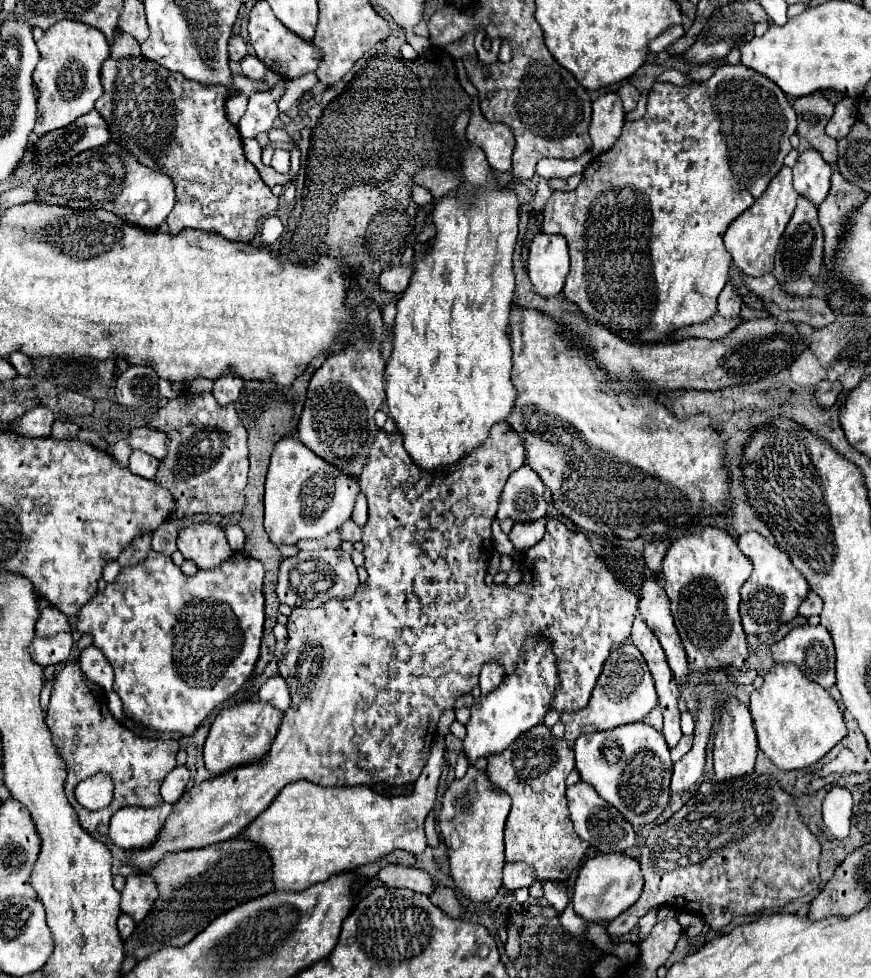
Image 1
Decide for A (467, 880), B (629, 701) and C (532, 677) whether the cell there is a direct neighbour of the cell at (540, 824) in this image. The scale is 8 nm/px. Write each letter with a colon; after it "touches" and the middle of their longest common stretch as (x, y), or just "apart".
A: touches (508, 812)
B: touches (567, 742)
C: touches (514, 740)

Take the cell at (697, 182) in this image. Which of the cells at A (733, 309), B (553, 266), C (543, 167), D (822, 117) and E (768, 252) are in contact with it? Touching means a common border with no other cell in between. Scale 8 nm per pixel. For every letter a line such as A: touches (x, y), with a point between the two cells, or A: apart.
A: touches (718, 296)
B: touches (568, 253)
C: touches (587, 165)
D: touches (795, 115)
E: touches (745, 211)

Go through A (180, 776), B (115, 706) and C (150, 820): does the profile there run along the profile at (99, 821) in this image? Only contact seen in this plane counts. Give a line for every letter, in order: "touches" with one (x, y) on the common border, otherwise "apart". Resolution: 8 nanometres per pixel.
A: touches (162, 782)
B: touches (110, 710)
C: touches (128, 806)

